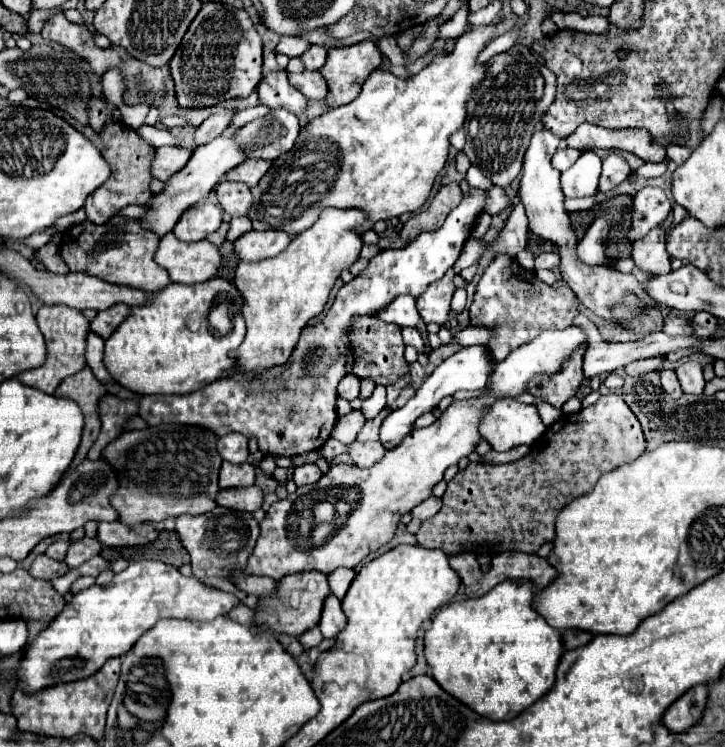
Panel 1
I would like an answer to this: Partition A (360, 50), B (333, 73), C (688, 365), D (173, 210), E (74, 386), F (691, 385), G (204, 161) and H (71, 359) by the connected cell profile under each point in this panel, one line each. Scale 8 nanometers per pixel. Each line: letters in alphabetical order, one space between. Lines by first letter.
A B
C F
D G
E
H

